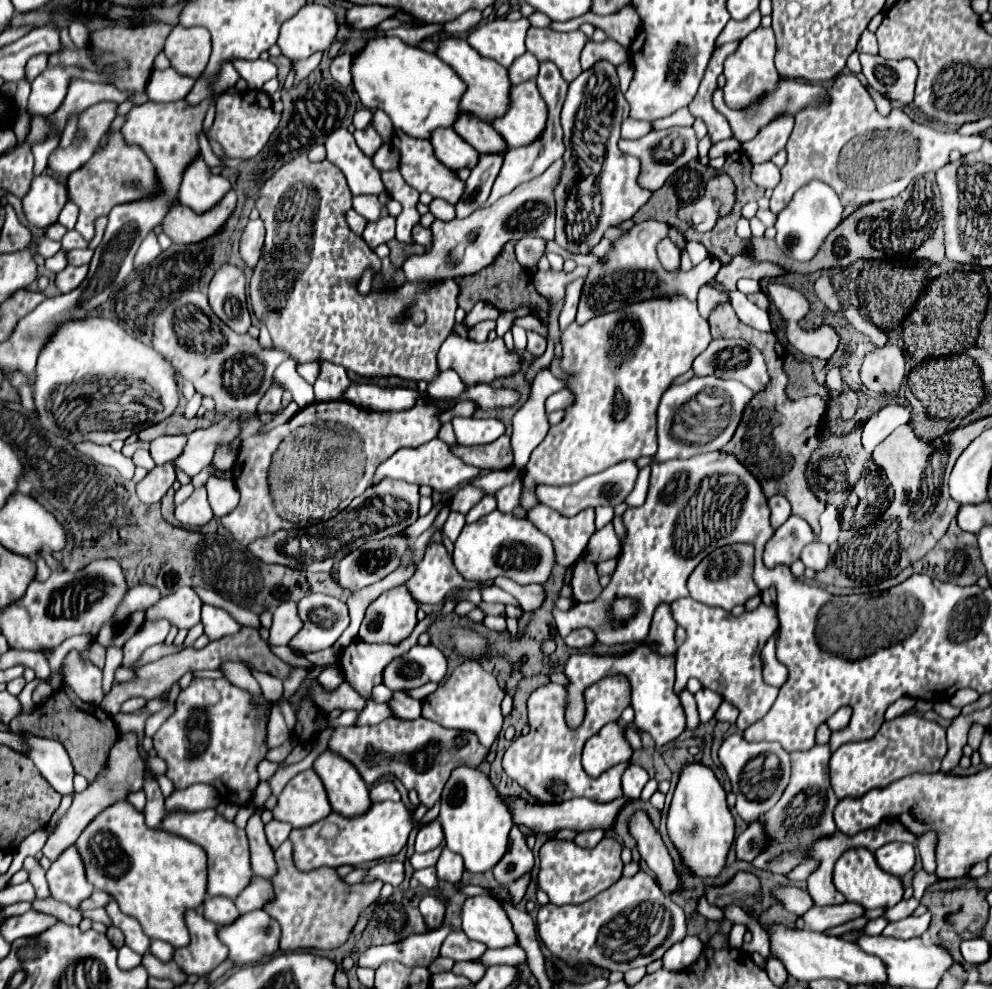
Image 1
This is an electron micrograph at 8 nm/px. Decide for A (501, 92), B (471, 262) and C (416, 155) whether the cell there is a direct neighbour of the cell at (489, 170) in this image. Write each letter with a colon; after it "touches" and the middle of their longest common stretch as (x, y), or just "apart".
A: apart
B: touches (471, 213)
C: touches (461, 193)

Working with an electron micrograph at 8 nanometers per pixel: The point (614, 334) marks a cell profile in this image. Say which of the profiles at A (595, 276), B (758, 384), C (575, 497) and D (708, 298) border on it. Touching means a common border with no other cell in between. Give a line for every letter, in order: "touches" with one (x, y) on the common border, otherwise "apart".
A: touches (637, 303)
B: touches (699, 354)
C: touches (574, 482)
D: touches (699, 312)

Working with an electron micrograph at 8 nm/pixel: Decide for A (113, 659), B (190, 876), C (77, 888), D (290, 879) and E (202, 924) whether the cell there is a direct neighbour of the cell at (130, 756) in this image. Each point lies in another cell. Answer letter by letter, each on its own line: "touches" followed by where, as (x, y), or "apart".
A: apart
B: touches (98, 816)
C: touches (62, 852)
D: apart
E: apart

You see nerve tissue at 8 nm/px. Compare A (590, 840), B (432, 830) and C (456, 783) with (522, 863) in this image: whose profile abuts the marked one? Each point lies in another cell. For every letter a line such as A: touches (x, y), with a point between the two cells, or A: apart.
A: apart
B: apart
C: touches (507, 849)

